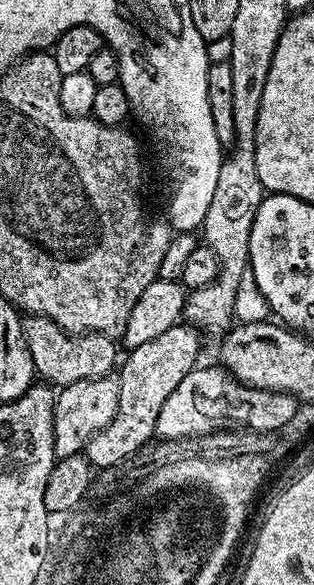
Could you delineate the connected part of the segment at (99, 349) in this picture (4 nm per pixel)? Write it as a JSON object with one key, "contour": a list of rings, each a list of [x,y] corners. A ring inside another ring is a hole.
{"contour":[[[25,314],[23,321],[26,345],[32,354],[37,376],[53,388],[59,389],[66,385],[74,385],[74,381],[86,381],[113,374],[117,366],[117,340],[95,333],[74,335],[63,331],[54,321],[50,321],[50,317],[41,315]]]}

